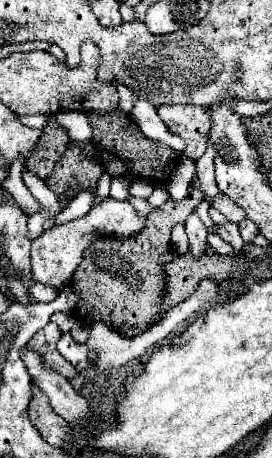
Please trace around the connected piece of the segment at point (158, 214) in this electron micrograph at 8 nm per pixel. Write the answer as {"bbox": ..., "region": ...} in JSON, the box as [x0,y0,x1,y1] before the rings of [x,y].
{"bbox":[142,187,203,231],"region":[[[190,187],[188,196],[182,201],[168,199],[158,209],[154,209],[146,217],[146,227],[142,231],[172,231],[172,227],[176,223],[186,221],[186,217],[195,210],[203,199],[202,191]]]}

